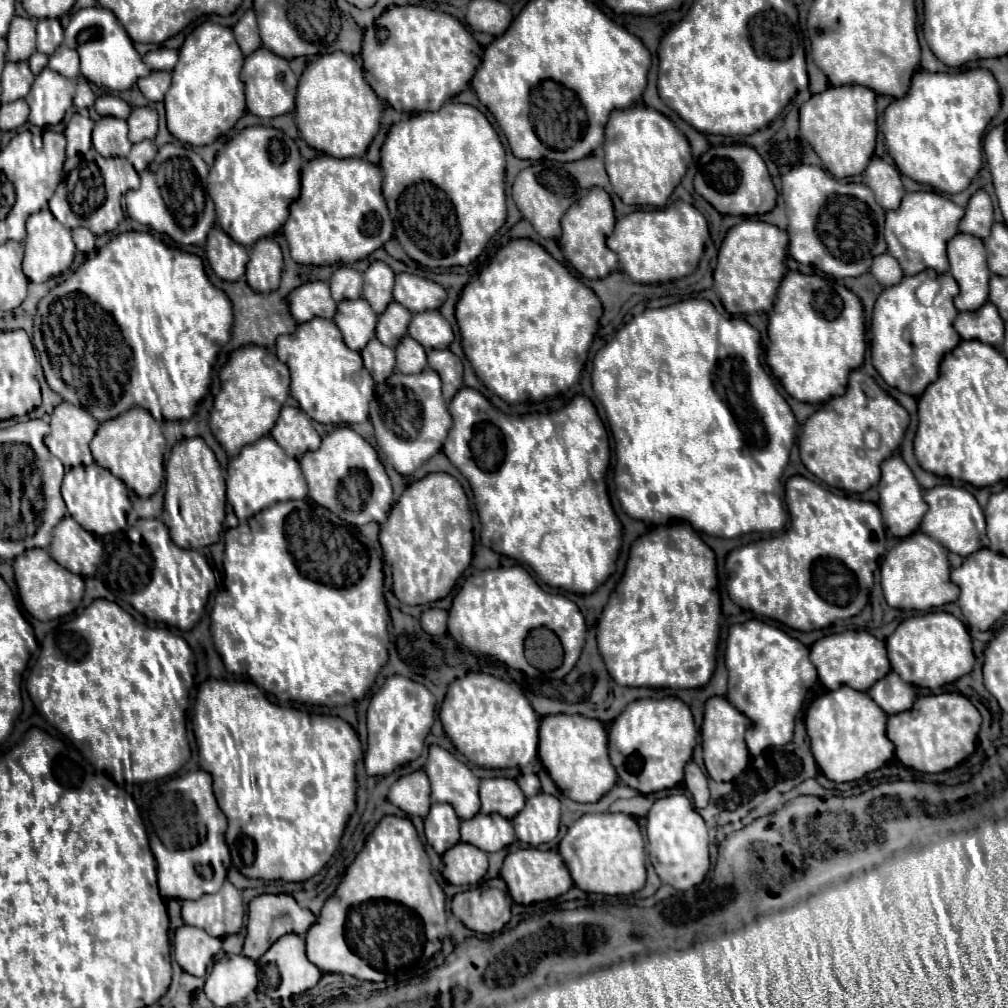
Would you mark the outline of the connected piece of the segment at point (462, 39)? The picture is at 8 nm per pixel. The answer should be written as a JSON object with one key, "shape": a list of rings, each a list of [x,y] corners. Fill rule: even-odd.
{"shape":[[[406,5],[406,7],[388,7],[374,23],[372,35],[364,35],[362,43],[362,59],[364,59],[364,73],[376,95],[384,101],[388,101],[396,111],[408,111],[408,113],[420,113],[420,111],[438,111],[448,99],[464,91],[476,73],[476,67],[480,65],[480,45],[474,41],[474,37],[466,31],[466,27],[452,15],[418,7],[418,5]],[[376,31],[386,31],[384,43],[382,39],[376,39]]]}

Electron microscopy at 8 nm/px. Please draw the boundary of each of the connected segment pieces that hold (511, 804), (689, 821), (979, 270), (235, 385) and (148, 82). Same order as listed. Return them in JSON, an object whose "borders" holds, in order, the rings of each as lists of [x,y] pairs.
{"borders":[[[[482,779],[480,783],[480,799],[482,799],[482,809],[480,813],[498,813],[504,815],[506,819],[516,817],[526,803],[524,793],[516,785],[514,779]]],[[[670,795],[658,799],[648,811],[646,835],[650,861],[662,879],[662,883],[672,885],[674,889],[686,891],[704,881],[710,869],[710,851],[708,851],[708,827],[704,819],[694,809],[692,801],[686,795]]],[[[958,233],[948,241],[950,275],[956,279],[960,291],[954,299],[958,311],[976,311],[988,299],[990,269],[986,263],[986,249],[978,237]]],[[[244,345],[230,355],[228,363],[220,371],[220,381],[222,389],[214,401],[210,429],[228,457],[234,457],[244,445],[270,433],[276,423],[276,415],[280,415],[282,403],[288,399],[290,373],[288,367],[266,347]]],[[[152,71],[148,77],[142,77],[138,81],[138,89],[148,101],[162,101],[168,87],[170,87],[172,75],[168,71]]]]}

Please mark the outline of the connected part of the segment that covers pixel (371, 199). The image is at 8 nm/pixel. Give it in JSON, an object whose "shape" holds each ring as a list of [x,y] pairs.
{"shape":[[[320,155],[302,169],[302,189],[284,223],[290,255],[302,265],[354,263],[380,249],[394,235],[382,195],[382,171],[366,159]]]}

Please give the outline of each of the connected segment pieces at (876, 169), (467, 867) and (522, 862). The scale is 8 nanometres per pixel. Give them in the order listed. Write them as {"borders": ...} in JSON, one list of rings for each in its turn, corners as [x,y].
{"borders":[[[[872,157],[862,177],[864,183],[874,191],[876,203],[880,203],[882,209],[892,211],[900,207],[900,199],[904,197],[904,187],[902,187],[900,173],[894,165],[888,165],[886,161]]],[[[456,843],[444,855],[442,877],[452,885],[472,885],[478,883],[488,871],[488,857],[478,847],[468,843]]],[[[518,849],[508,853],[500,871],[500,877],[506,881],[512,899],[520,905],[530,905],[538,901],[548,901],[558,895],[564,895],[572,887],[570,873],[556,851],[540,851],[540,849]]]]}

